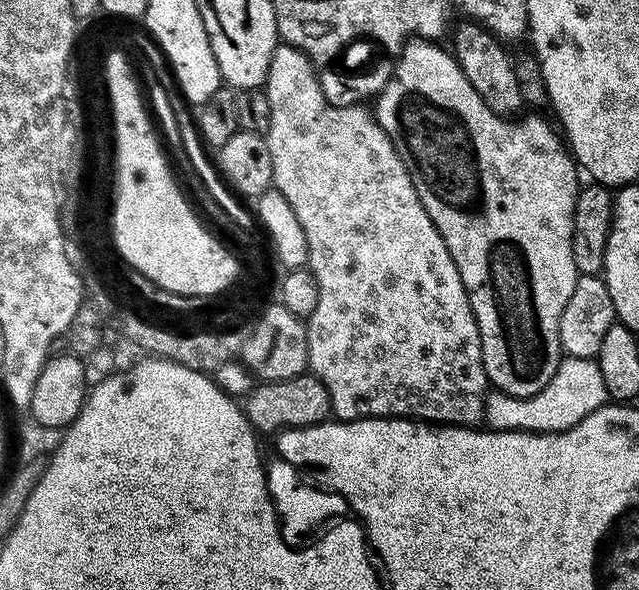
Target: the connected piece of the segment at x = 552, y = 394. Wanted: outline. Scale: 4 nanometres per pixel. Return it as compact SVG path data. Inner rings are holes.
M564 356L559 362L557 371L549 383L537 395L532 397L511 397L507 393L498 391L488 392L485 399L485 411L483 421L486 428L496 429L497 431L509 431L510 429L520 429L522 433L563 433L569 427L581 423L585 415L593 415L601 406L608 404L607 388L605 378L601 376L601 367L598 360L589 357L568 357Z

